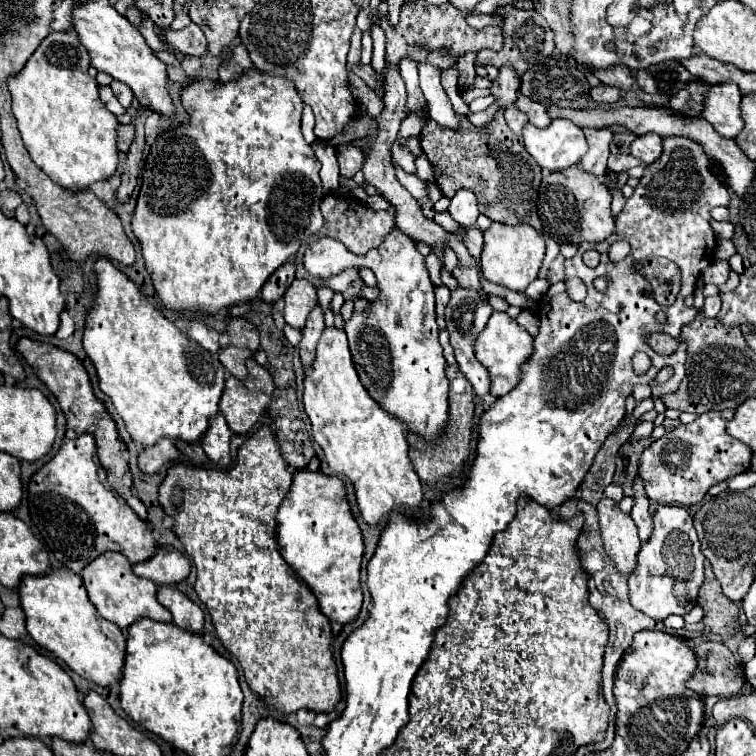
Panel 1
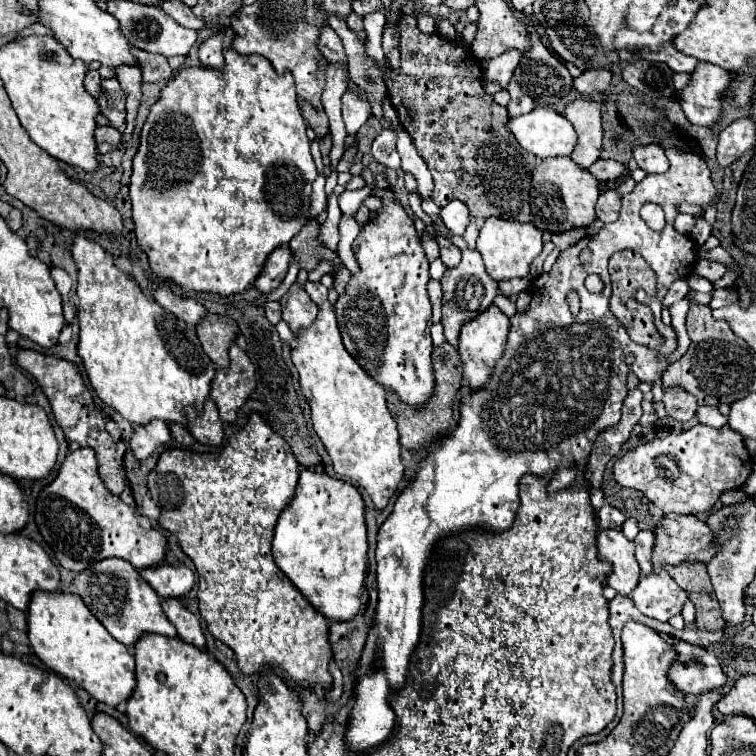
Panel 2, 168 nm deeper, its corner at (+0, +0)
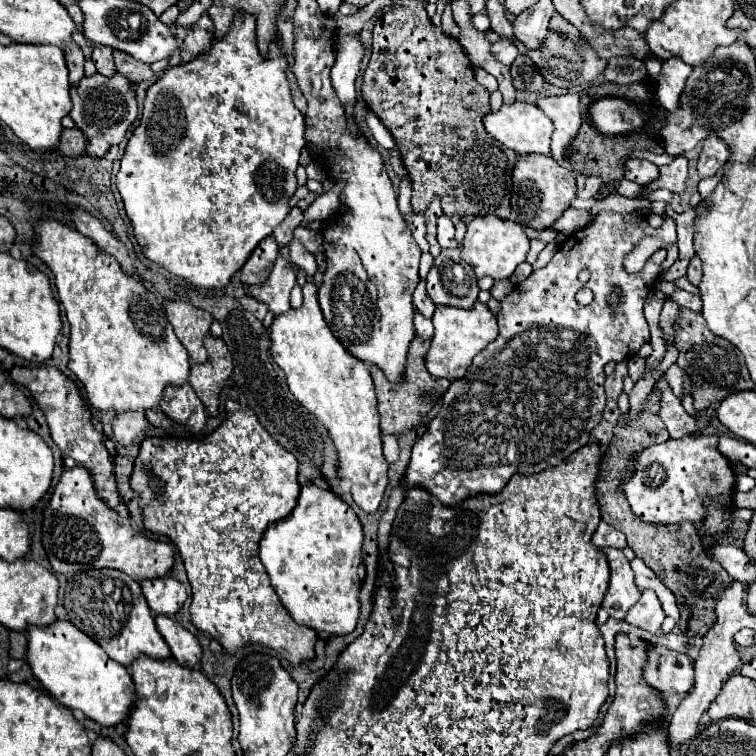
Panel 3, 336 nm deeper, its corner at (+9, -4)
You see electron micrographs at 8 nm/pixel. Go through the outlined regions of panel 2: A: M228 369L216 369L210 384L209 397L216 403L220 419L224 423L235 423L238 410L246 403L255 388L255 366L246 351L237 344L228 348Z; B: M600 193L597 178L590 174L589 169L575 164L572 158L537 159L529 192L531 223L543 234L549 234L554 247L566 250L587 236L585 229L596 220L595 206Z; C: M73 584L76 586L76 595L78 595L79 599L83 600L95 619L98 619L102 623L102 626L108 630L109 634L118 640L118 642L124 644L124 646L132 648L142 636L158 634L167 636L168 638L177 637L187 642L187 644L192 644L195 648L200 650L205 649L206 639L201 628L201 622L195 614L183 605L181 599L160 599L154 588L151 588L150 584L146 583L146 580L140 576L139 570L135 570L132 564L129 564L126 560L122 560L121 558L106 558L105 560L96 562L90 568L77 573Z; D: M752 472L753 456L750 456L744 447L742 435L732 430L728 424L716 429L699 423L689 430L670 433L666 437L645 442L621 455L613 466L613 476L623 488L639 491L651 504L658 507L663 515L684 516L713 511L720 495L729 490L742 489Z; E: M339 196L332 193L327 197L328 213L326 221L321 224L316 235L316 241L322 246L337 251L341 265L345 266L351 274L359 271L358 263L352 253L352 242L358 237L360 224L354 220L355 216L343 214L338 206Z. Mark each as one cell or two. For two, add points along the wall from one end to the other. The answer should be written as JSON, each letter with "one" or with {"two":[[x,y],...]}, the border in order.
{"A":"one","B":{"two":[[584,229],[571,228],[549,235]]},"C":{"two":[[161,599],[162,611],[175,627],[177,636]]},"D":"one","E":{"two":[[342,213],[337,223],[338,238],[336,249]]}}

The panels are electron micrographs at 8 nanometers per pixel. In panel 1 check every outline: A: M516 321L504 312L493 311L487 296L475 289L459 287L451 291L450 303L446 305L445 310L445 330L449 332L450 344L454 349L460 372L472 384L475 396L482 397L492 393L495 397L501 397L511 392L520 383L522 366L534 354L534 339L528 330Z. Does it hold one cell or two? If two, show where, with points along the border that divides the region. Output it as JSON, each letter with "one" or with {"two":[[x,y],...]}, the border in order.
{"A":{"two":[[493,311],[473,342],[474,354],[486,368],[490,378],[491,392]]}}

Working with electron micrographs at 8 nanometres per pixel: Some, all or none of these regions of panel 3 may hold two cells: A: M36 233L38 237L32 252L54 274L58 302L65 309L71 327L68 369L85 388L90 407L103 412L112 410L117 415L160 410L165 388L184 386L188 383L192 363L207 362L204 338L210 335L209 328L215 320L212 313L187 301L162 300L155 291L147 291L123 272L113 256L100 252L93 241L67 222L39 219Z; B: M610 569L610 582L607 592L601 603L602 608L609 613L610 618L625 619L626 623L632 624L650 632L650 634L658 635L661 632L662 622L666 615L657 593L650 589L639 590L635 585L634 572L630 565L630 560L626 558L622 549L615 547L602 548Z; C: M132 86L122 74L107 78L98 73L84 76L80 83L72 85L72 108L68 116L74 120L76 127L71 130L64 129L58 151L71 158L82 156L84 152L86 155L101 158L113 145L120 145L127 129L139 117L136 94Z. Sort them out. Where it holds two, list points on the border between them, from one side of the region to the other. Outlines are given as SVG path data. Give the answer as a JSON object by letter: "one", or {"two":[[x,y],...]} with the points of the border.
{"A":{"two":[[164,300],[163,306],[166,318],[176,337],[187,350],[191,363]]},"B":{"two":[[642,591],[636,602],[626,612],[624,618]]},"C":{"two":[[76,127],[87,138],[85,151]]}}

